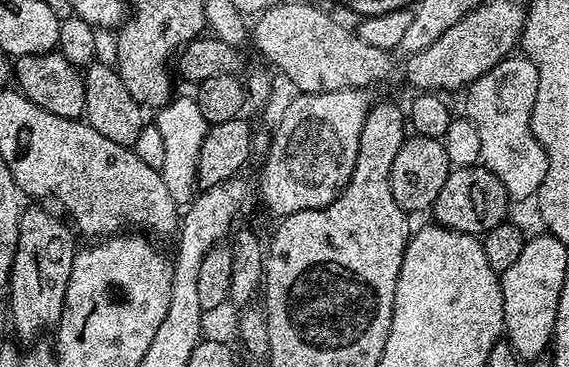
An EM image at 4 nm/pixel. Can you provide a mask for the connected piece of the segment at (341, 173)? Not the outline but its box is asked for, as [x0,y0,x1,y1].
[259,88,373,217]

